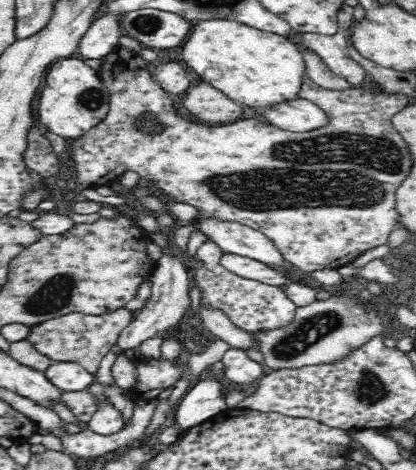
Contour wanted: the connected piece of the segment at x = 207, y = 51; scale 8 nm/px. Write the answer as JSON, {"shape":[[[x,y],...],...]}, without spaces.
{"shape":[[[213,18],[195,24],[181,47],[186,68],[193,68],[202,82],[253,110],[269,109],[279,102],[299,98],[306,68],[304,56],[293,38],[251,28],[236,20]]]}

